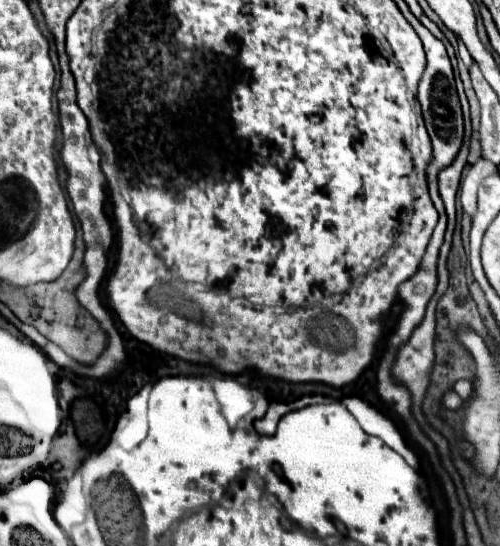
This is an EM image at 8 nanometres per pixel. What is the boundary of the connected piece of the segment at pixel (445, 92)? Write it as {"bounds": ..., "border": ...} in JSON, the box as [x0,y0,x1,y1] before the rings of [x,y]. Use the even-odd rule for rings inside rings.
{"bounds":[401,8,463,194],"border":[[[409,8],[401,10],[405,14],[405,20],[415,28],[415,32],[419,32],[419,38],[423,42],[423,50],[425,50],[425,58],[427,58],[427,68],[419,80],[419,88],[417,88],[417,100],[421,104],[421,112],[423,112],[423,120],[425,120],[425,128],[429,132],[431,138],[431,162],[427,164],[427,186],[429,192],[437,194],[437,172],[447,168],[453,158],[457,156],[459,148],[461,148],[461,140],[463,140],[463,116],[461,116],[461,106],[459,106],[459,98],[457,98],[457,90],[455,90],[455,80],[453,80],[453,70],[451,70],[451,62],[449,56],[445,52],[443,42],[439,42],[411,12]]]}

